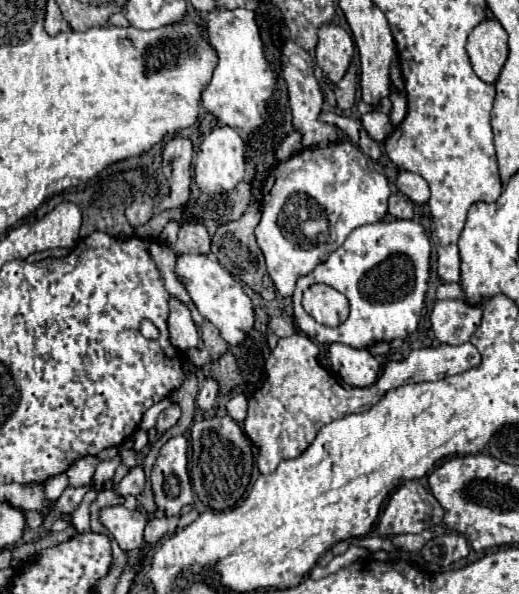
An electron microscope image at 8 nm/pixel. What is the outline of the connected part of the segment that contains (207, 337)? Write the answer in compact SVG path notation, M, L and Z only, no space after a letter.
M206 320L200 330L202 330L202 342L204 342L204 346L208 348L212 360L216 360L218 356L222 356L222 354L228 350L228 344L222 340L222 336L220 336L220 332L214 328L214 324L210 324L210 322Z

